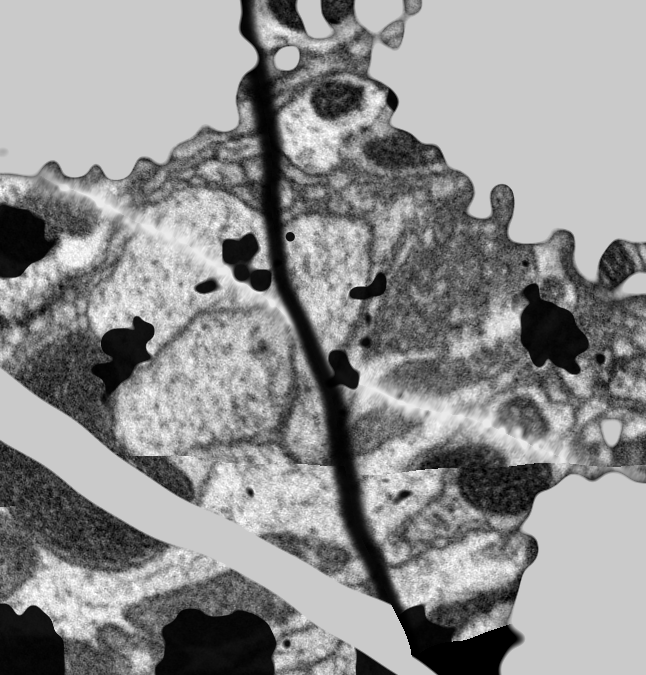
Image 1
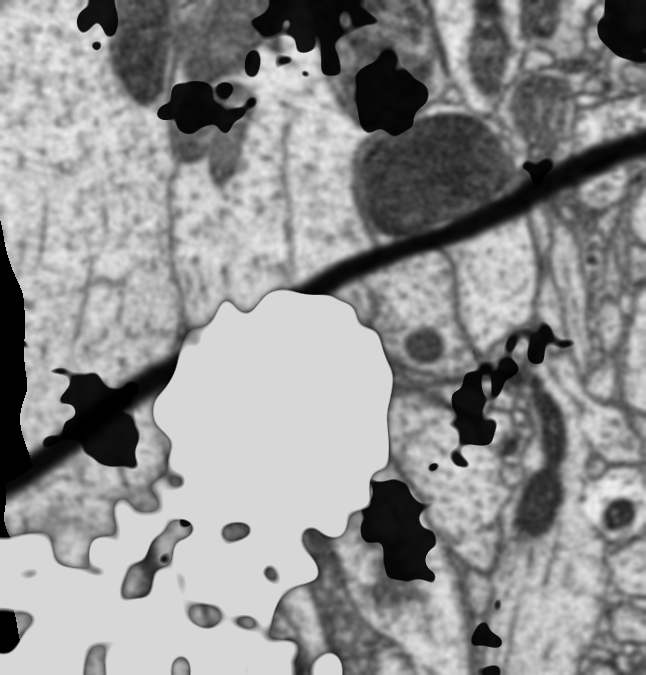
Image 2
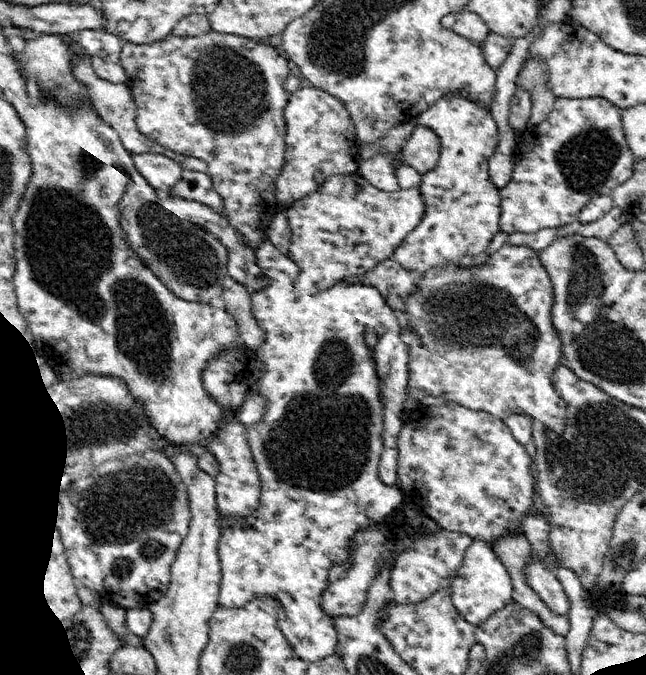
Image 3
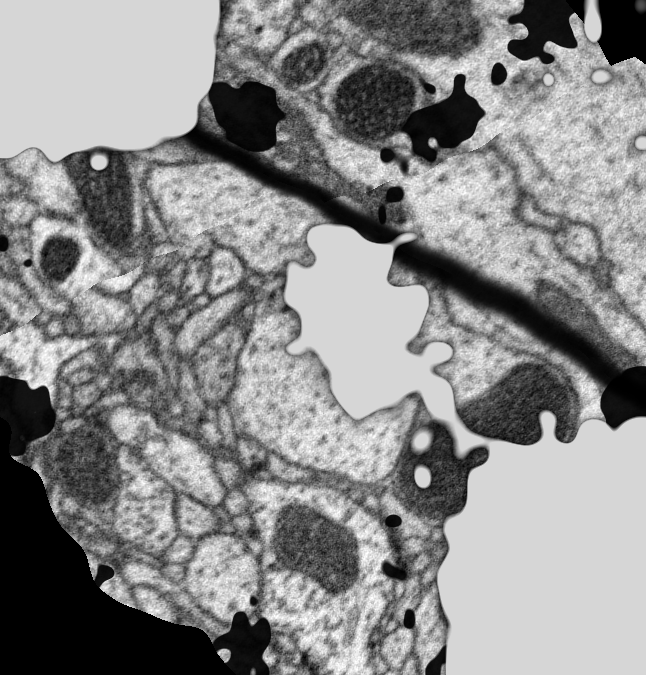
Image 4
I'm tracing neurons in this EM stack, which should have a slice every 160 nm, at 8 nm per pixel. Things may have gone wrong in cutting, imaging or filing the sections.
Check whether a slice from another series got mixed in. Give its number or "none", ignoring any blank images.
3

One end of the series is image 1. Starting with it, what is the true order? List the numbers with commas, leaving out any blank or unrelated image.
1, 4, 2

